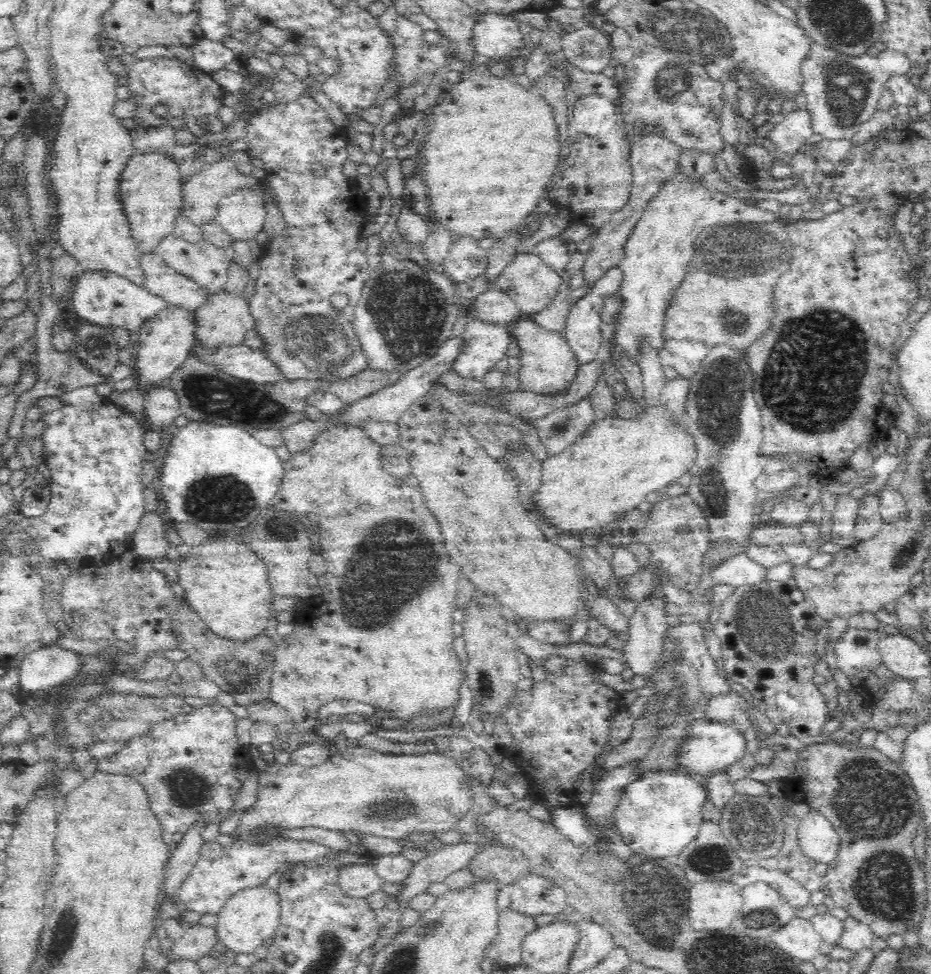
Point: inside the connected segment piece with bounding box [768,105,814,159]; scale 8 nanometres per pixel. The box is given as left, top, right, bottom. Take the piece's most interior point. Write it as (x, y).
(796, 127)

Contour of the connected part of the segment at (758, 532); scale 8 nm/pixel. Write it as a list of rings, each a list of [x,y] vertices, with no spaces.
[[[764,518],[753,522],[752,529],[748,532],[750,545],[771,546],[803,544],[802,533],[798,526],[789,527],[780,525],[772,520]]]

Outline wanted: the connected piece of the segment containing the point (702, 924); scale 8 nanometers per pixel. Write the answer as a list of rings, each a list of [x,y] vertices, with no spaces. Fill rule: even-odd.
[[[730,879],[698,882],[690,890],[688,920],[694,930],[724,930],[743,907],[743,890]]]

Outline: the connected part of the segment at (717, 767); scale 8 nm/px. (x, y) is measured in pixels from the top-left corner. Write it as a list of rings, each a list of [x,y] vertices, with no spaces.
[[[705,717],[704,719],[694,719],[688,728],[688,732],[690,732],[690,736],[684,739],[679,754],[679,760],[682,763],[681,770],[686,774],[690,771],[706,776],[715,771],[726,770],[727,767],[740,763],[742,758],[746,756],[745,732],[733,724],[716,722]]]

